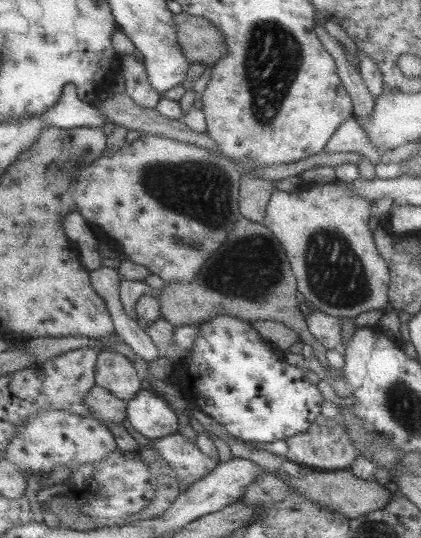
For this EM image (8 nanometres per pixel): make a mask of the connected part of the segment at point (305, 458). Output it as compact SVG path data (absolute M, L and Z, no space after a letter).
M318 414L316 419L310 424L310 427L304 433L294 435L286 440L288 451L287 464L296 463L307 465L317 471L326 470L346 470L355 458L358 456L354 453L347 434L342 427L333 419L327 419L322 414Z

